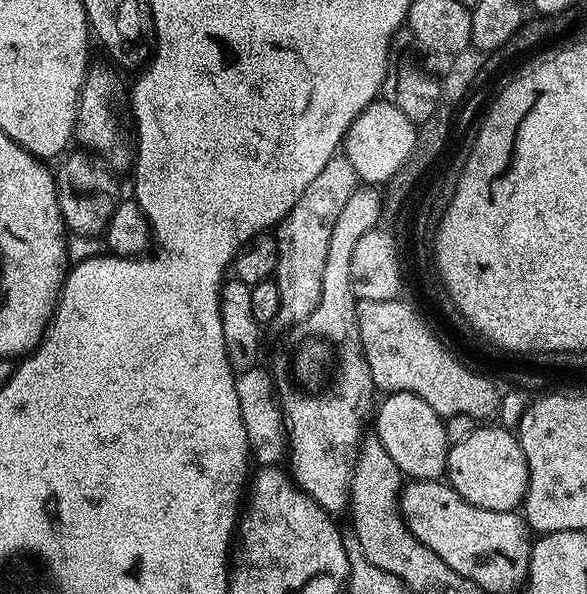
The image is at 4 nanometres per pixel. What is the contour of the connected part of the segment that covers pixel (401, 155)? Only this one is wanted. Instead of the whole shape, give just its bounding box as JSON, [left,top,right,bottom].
[342,101,417,185]

